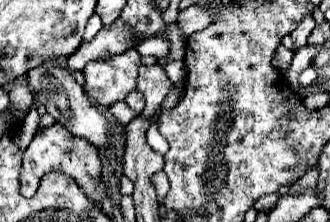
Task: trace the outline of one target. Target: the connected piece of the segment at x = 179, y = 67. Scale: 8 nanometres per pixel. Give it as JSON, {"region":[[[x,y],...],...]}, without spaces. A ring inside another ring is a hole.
{"region":[[[167,61],[165,71],[167,71],[169,79],[173,81],[173,85],[181,85],[185,81],[185,65],[183,65],[183,61]]]}

